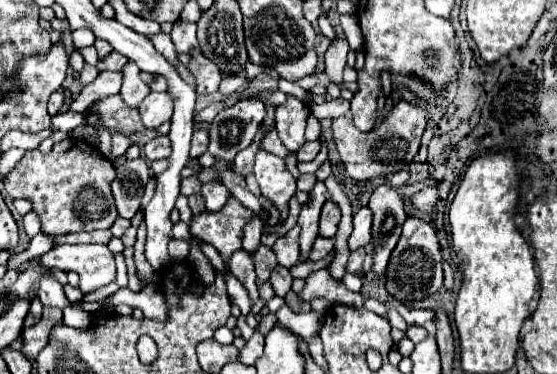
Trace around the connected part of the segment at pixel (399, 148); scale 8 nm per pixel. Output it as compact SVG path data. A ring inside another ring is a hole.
M397 103L389 113L389 117L379 125L379 129L369 133L357 131L351 113L333 119L333 139L349 177L353 181L369 181L375 177L391 177L397 171L401 171L417 155L427 119L429 113L425 109L409 103Z

